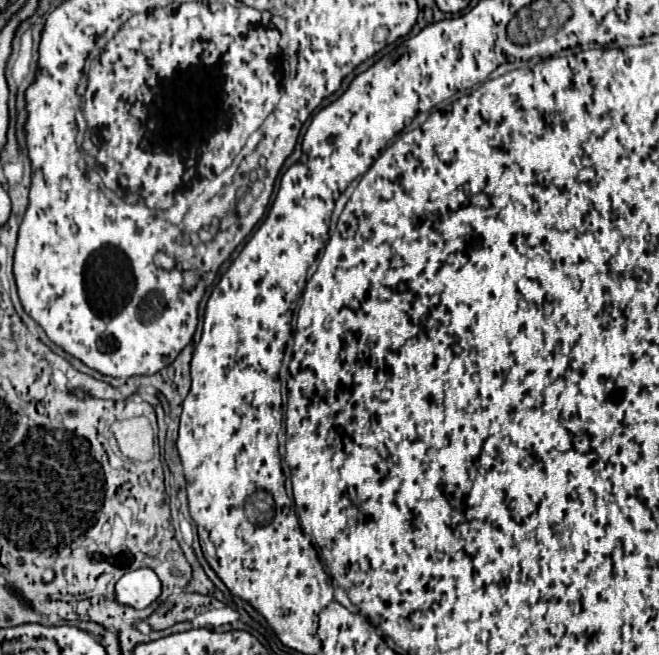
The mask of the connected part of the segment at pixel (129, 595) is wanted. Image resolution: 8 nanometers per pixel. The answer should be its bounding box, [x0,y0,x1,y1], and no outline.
[115,568,162,604]

